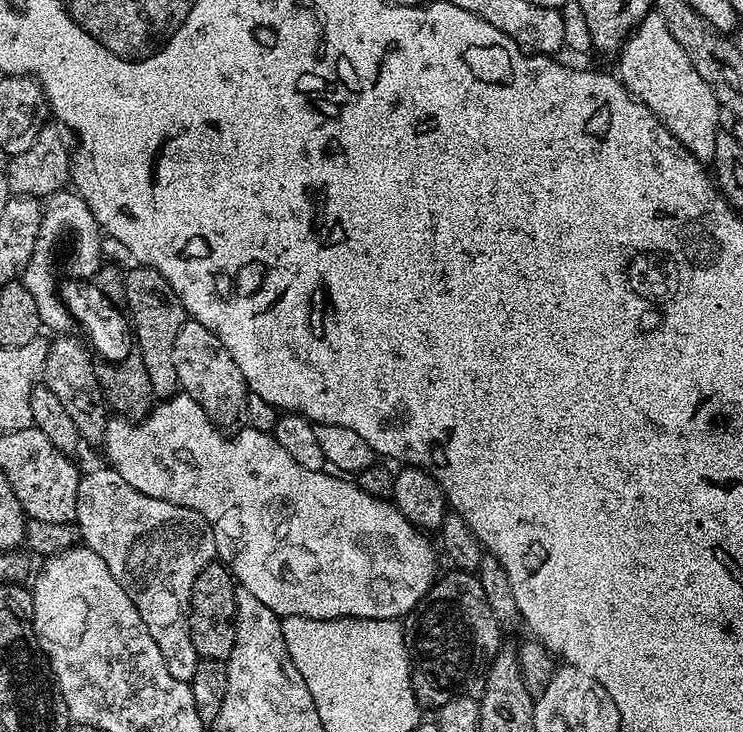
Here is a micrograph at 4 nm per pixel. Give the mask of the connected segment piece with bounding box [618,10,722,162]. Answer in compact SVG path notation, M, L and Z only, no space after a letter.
M652 10L633 28L624 41L619 53L620 72L618 79L628 87L628 93L645 104L655 116L674 134L674 138L686 150L694 154L701 162L710 162L714 158L714 138L721 131L720 103L714 98L710 86L702 82L702 74L694 70L694 62L686 58L686 50L678 46L670 26L660 13Z

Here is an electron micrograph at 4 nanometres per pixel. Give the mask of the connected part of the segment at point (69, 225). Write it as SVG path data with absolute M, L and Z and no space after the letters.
M61 190L55 196L47 197L43 209L34 254L24 267L22 283L26 286L26 290L30 290L30 295L38 305L41 325L45 329L53 328L53 333L68 334L73 331L74 321L63 304L62 298L57 295L56 243L63 236L72 235L72 257L68 260L69 266L72 267L71 275L76 278L92 278L102 266L102 259L100 260L102 229L100 223L94 218L94 214L90 214L90 206L86 206L86 202L75 190Z

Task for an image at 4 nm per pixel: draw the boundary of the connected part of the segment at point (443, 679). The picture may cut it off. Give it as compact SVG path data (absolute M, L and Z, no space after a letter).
M449 570L444 576L441 575L437 579L436 583L432 585L430 591L424 599L416 603L416 607L412 609L410 615L406 620L406 639L409 649L414 650L411 653L410 659L412 661L412 689L416 695L416 700L425 709L432 708L432 710L438 710L446 702L450 702L456 696L470 696L479 693L484 687L484 678L488 675L488 668L492 664L492 660L501 650L502 641L500 641L500 635L502 635L502 629L498 618L494 618L494 610L490 610L490 602L486 602L486 594L482 590L482 582L479 575L473 574L471 571L459 571Z

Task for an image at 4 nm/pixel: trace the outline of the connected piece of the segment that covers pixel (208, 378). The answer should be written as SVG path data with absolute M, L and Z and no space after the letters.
M185 319L178 330L178 339L174 341L174 370L178 370L180 388L206 410L216 425L241 423L248 401L248 383L242 378L242 370L238 370L238 362L230 358L230 350L197 320Z

